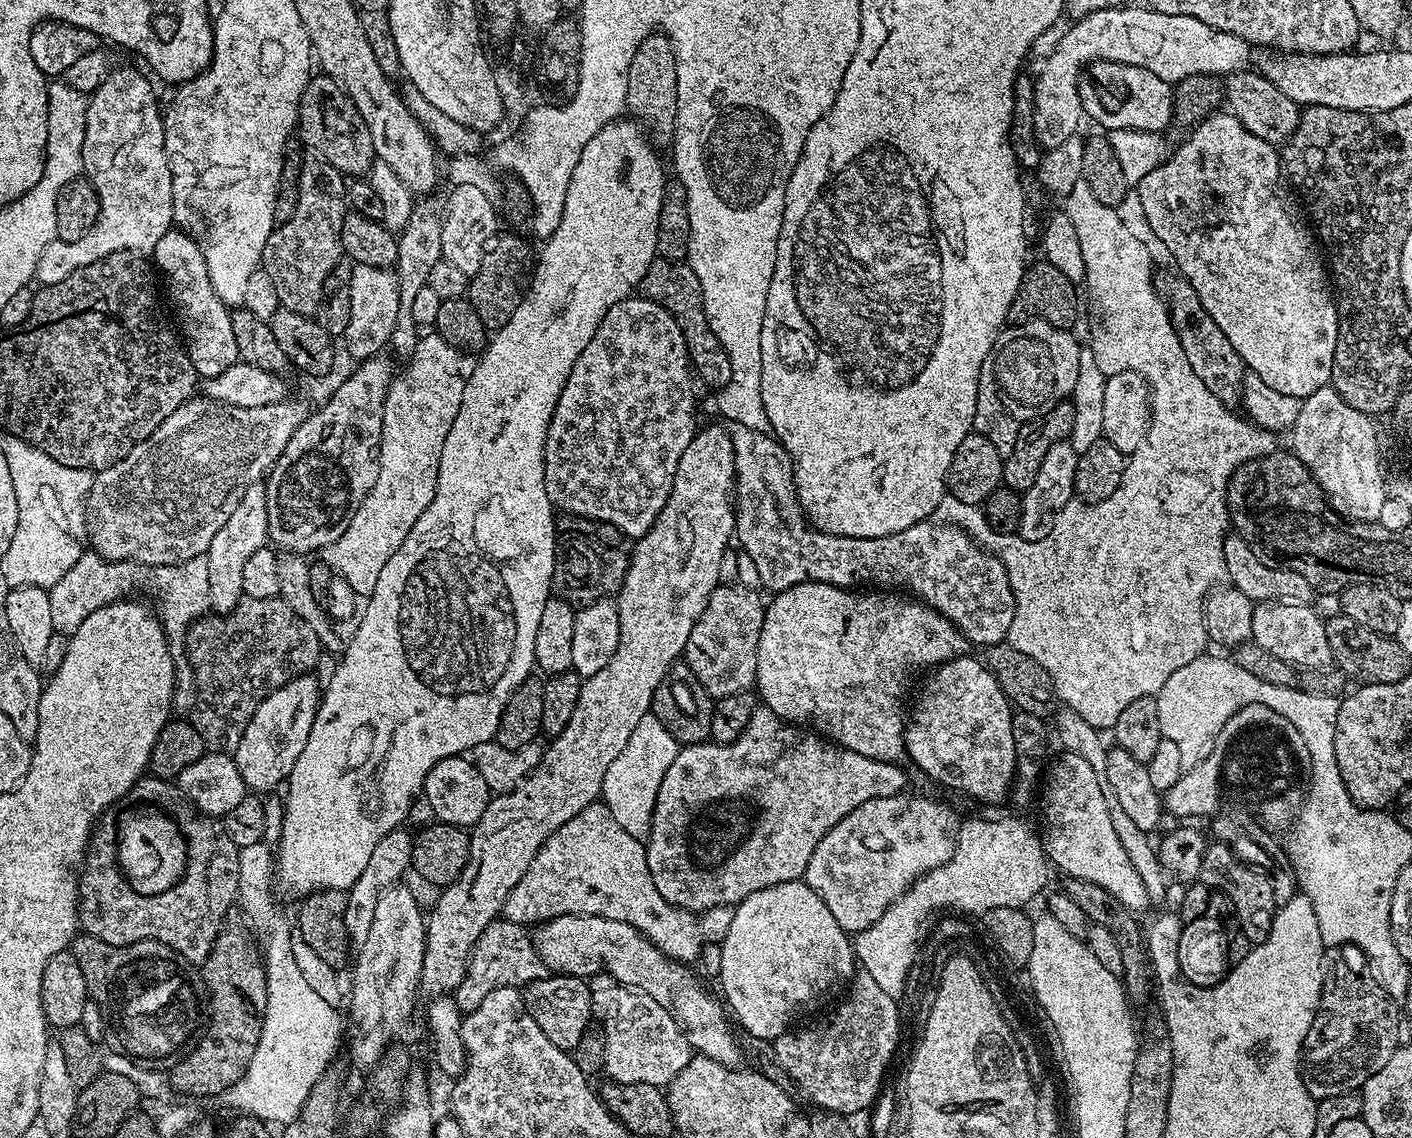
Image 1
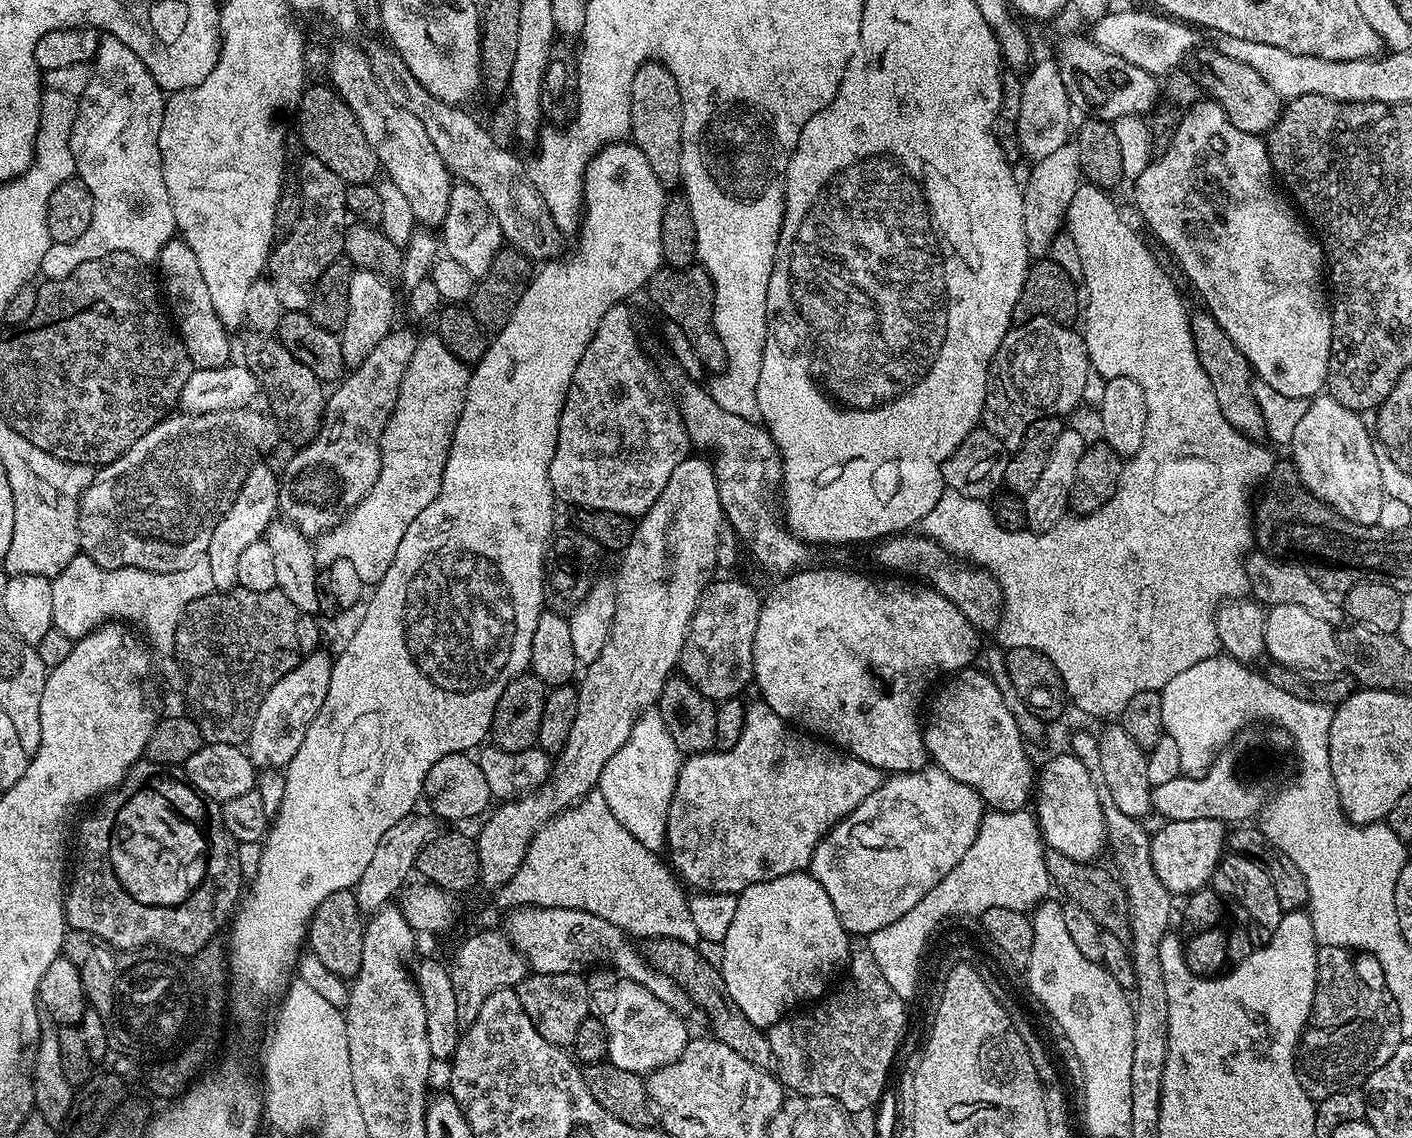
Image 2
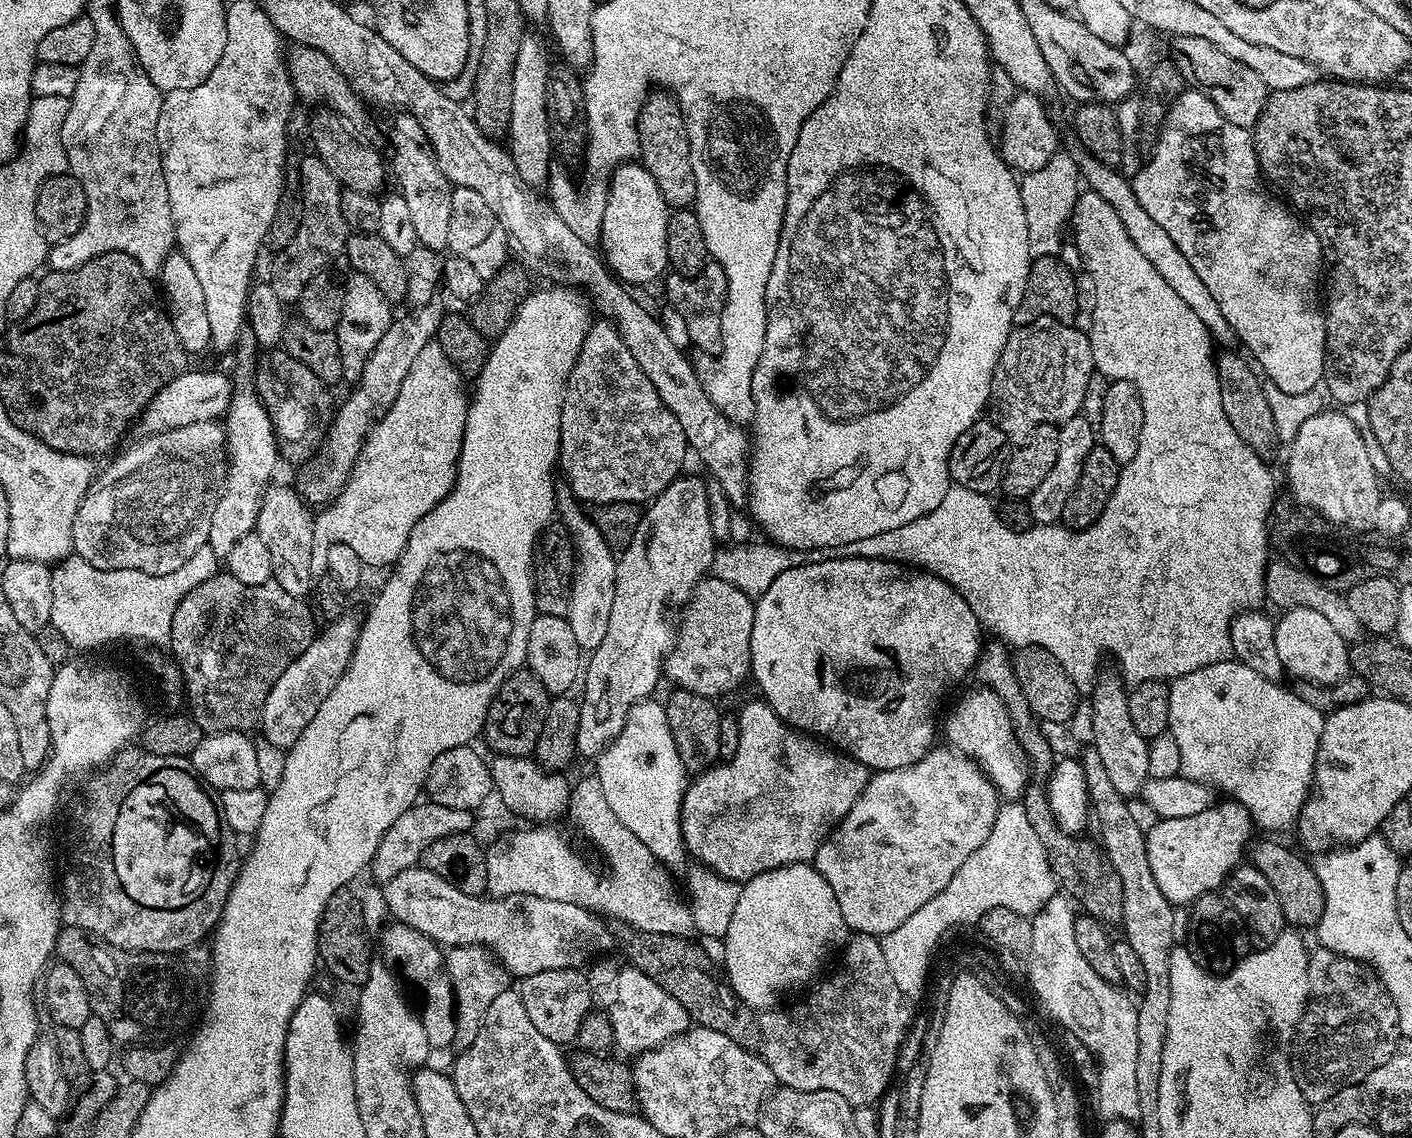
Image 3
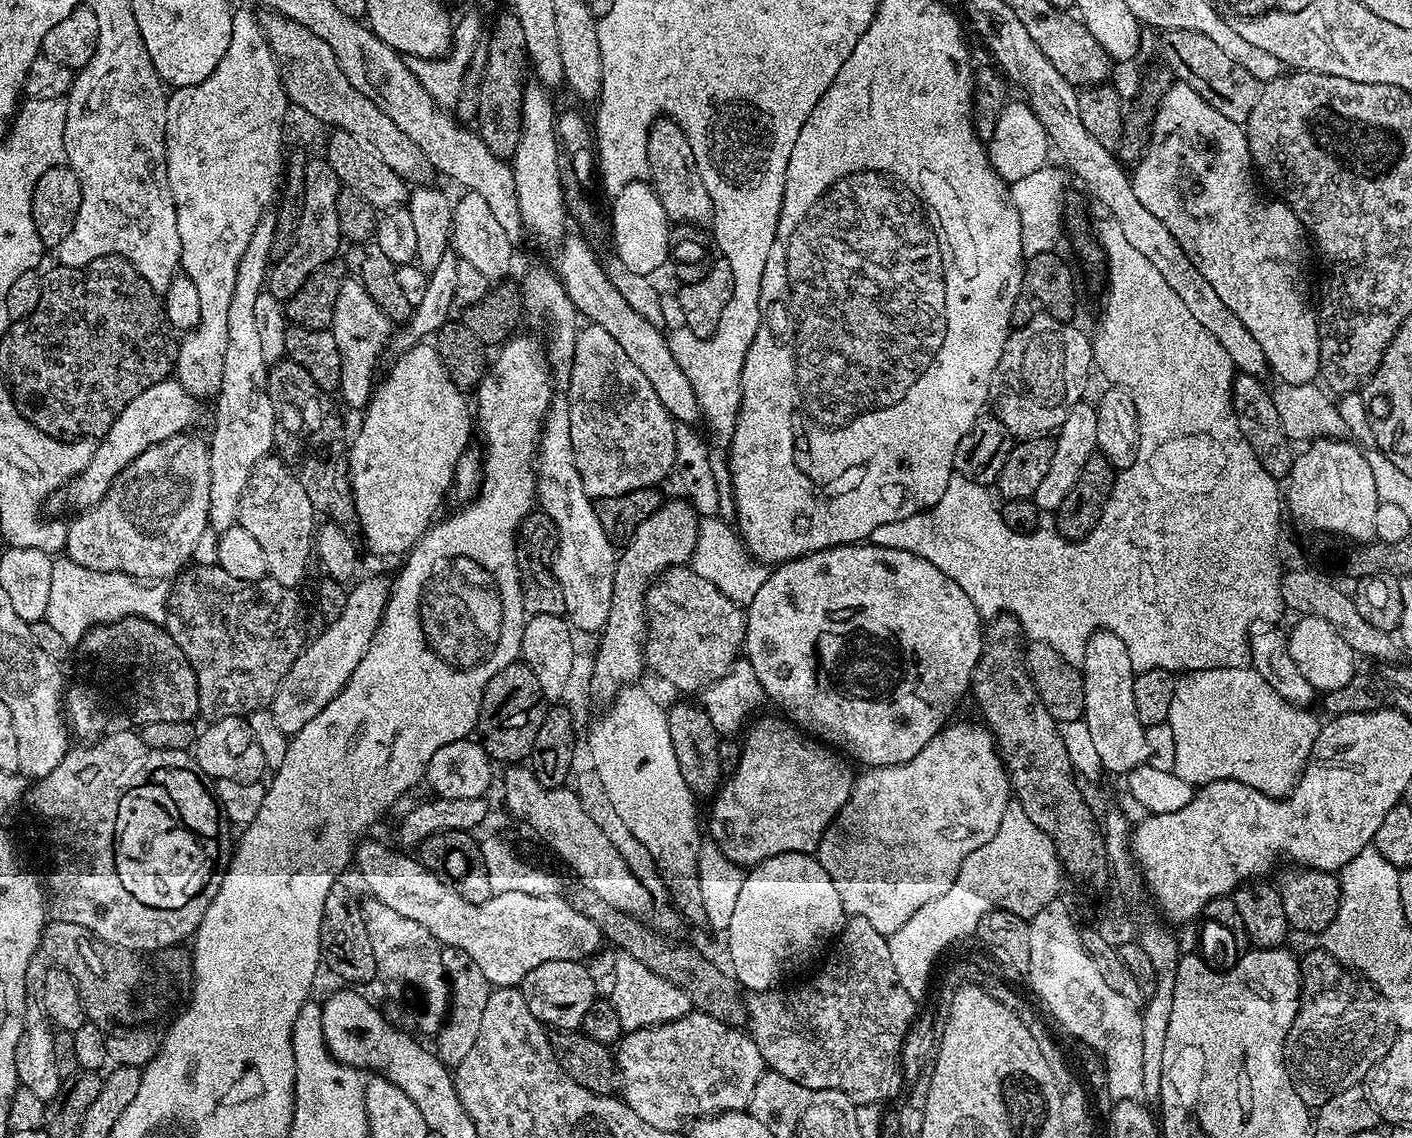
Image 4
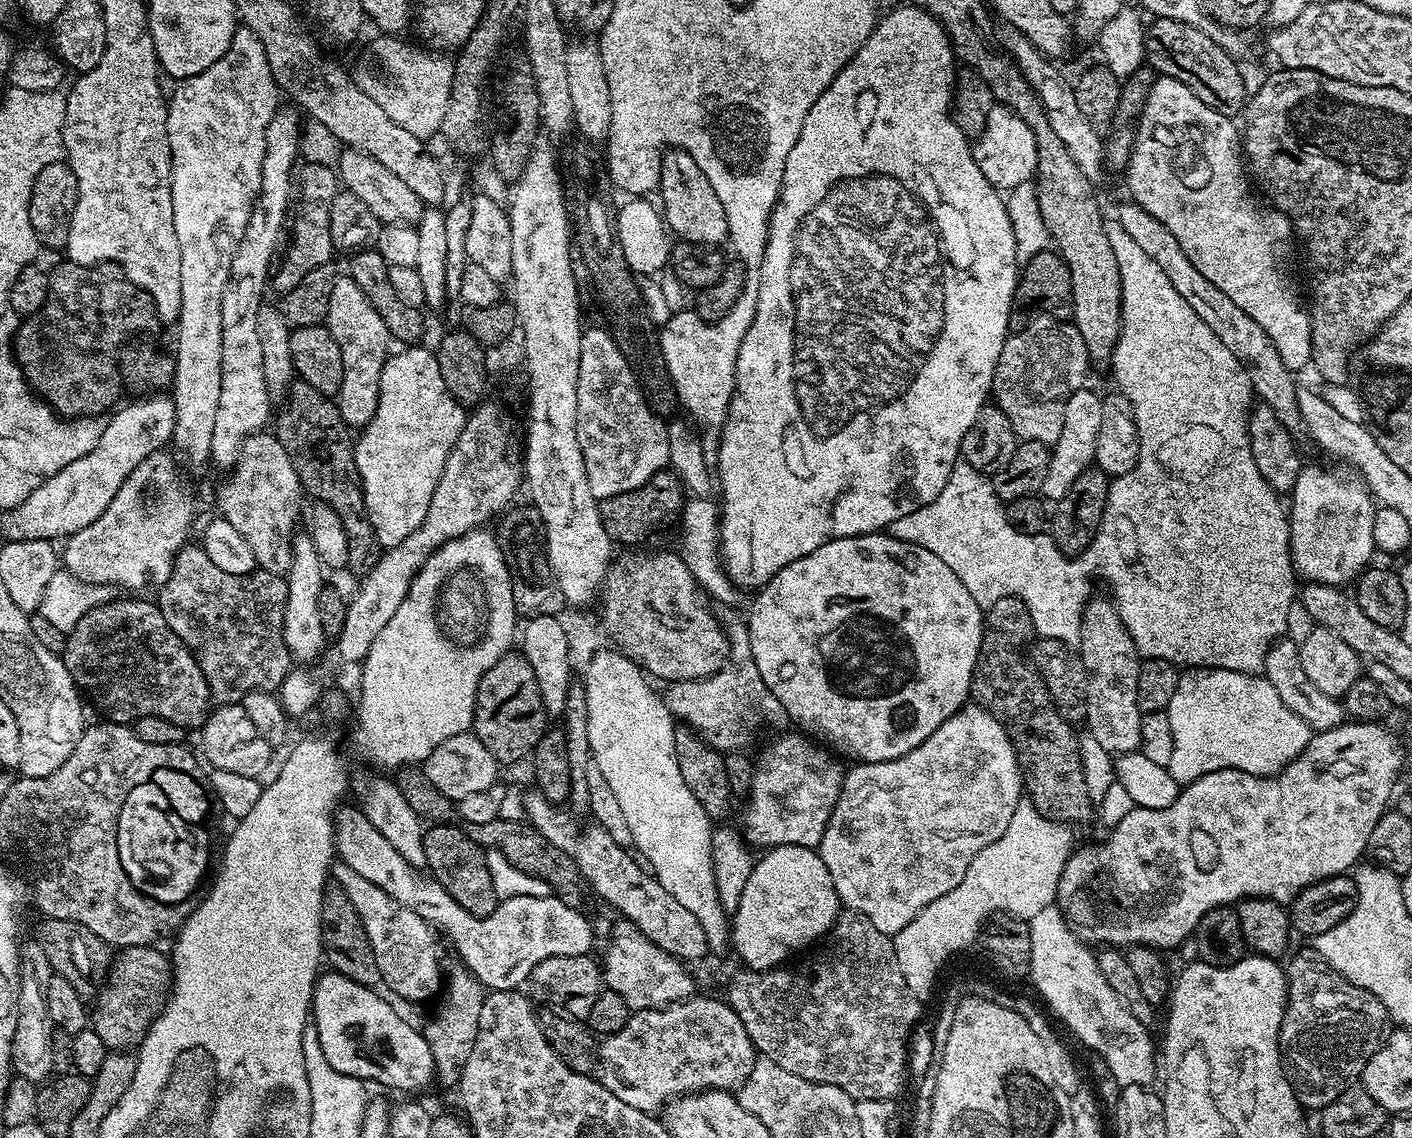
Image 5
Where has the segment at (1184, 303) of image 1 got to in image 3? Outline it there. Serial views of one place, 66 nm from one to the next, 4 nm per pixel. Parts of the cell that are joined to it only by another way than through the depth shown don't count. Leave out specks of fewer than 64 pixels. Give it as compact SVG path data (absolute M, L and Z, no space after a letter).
M1224 350L1221 351L1224 353L1216 356L1216 373L1222 390L1222 410L1226 410L1230 426L1238 430L1238 438L1242 438L1242 442L1246 442L1246 446L1250 446L1250 450L1254 450L1265 462L1271 461L1276 447L1281 447L1282 442L1274 426L1274 413L1270 411L1270 402L1266 402L1264 384L1257 369L1243 355L1240 357L1232 351L1236 350Z

